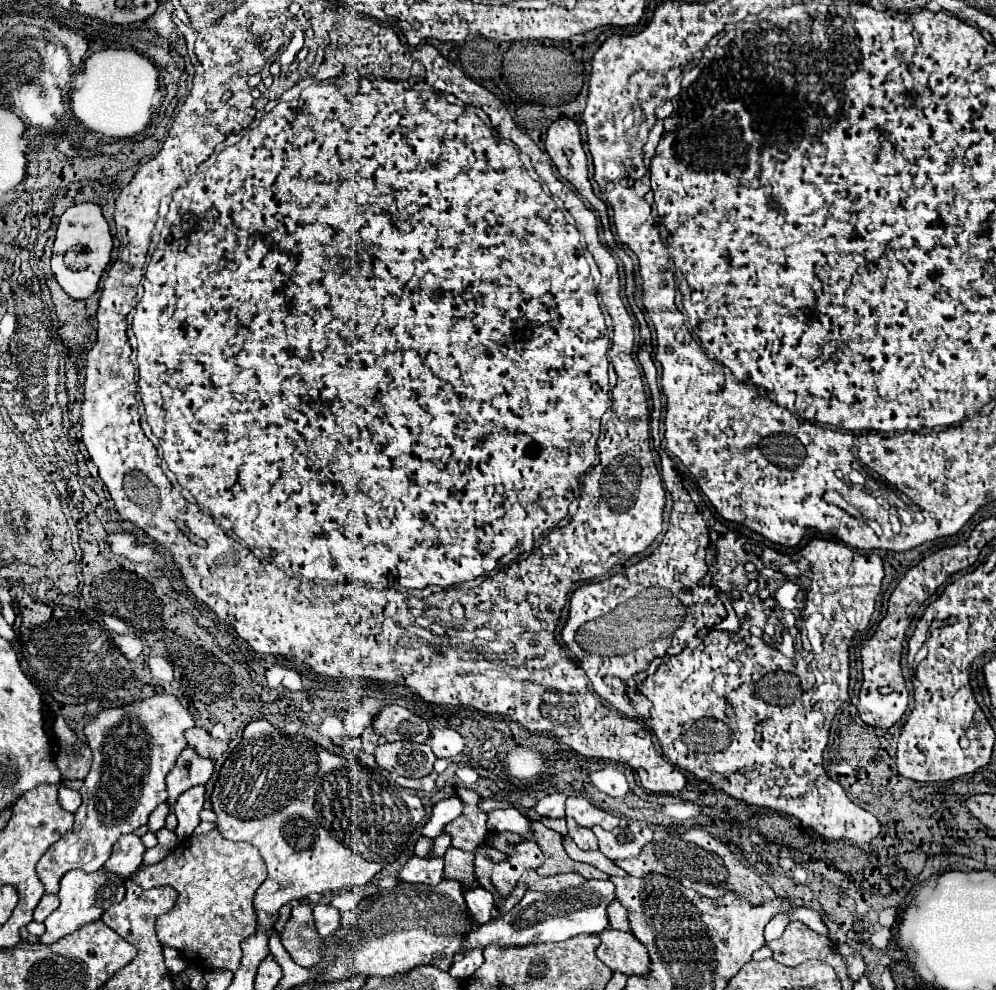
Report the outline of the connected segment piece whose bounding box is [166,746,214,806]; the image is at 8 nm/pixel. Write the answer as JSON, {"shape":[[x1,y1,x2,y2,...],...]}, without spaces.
{"shape":[[186,746,176,760,176,766,166,776,168,784,168,804,174,806,176,798,196,784,206,784,214,772,214,764,210,758,202,758,194,748]]}

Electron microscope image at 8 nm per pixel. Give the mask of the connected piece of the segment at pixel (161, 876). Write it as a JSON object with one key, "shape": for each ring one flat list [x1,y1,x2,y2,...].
{"shape":[[216,828,180,842,162,862,144,866,134,876,142,888,172,886,178,892,170,912,156,920,156,934,164,946,176,948,192,968,232,970,242,960,242,940,254,934,256,912,252,906,258,886,266,880,266,866,248,842,230,842]]}

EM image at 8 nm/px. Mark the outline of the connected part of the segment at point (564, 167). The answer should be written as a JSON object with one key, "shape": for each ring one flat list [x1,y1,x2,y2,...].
{"shape":[[558,118,552,122,546,136,546,152,560,176,582,194,582,180,588,180,588,164,578,124,570,118]]}

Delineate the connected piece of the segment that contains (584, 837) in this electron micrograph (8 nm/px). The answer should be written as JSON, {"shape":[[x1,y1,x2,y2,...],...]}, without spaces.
{"shape":[[566,818,566,822,568,822,568,836,572,836,572,840,578,844,578,848,582,848,582,850,598,850,596,836,594,836,594,832,590,828,580,826,572,818]]}

